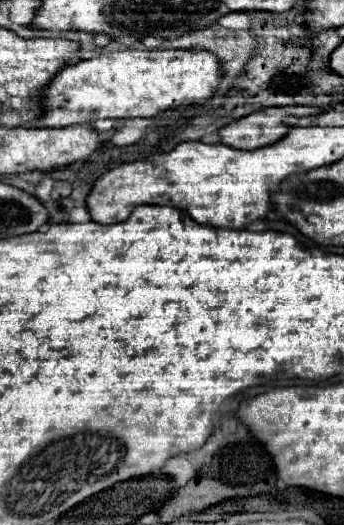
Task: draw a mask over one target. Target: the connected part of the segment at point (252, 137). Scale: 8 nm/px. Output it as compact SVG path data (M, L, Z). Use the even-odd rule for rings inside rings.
M268 107L262 111L254 111L222 127L218 131L220 143L230 145L234 149L258 149L272 145L290 131L290 127L282 123L284 117L284 107Z

